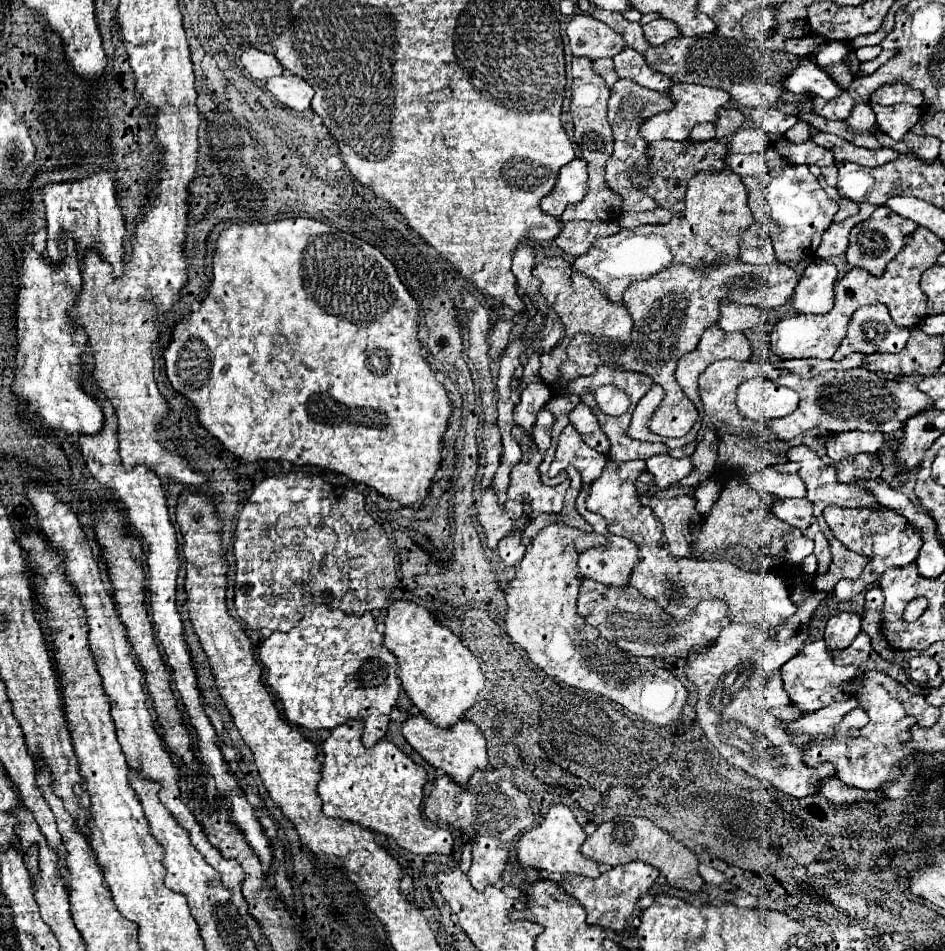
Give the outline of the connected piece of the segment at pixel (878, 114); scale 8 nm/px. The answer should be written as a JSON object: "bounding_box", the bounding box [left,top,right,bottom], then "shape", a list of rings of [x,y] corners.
{"bounding_box":[869,103,922,141],"shape":[[[869,103],[875,113],[876,124],[895,141],[902,137],[919,121],[922,116],[920,108],[904,103],[895,107]]]}

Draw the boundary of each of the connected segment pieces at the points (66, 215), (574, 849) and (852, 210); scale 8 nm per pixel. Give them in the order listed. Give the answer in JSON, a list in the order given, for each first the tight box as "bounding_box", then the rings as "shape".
[{"bounding_box":[42,169,124,277],"shape":[[[100,169],[96,173],[90,173],[74,183],[48,183],[42,189],[44,205],[46,205],[46,221],[48,221],[48,247],[46,255],[52,263],[60,263],[64,259],[64,241],[66,235],[70,235],[76,243],[82,245],[82,251],[98,249],[104,259],[114,267],[116,277],[122,275],[124,263],[124,215],[118,203],[118,191],[116,191],[116,179],[114,171]]]},{"bounding_box":[516,805,600,877],"shape":[[[552,805],[544,817],[544,821],[538,827],[532,827],[526,831],[518,841],[516,841],[516,855],[522,867],[538,869],[538,871],[548,871],[548,873],[576,873],[576,875],[586,875],[586,877],[598,877],[600,869],[598,863],[584,857],[580,847],[586,841],[584,829],[578,825],[576,817],[572,811],[564,805]]]},{"bounding_box":[834,197,858,221],"shape":[[[840,197],[840,199],[838,199],[838,205],[840,205],[840,211],[838,211],[838,215],[834,217],[834,221],[844,221],[844,219],[848,219],[848,217],[858,215],[858,203],[856,203],[856,201],[850,201],[850,199]]]}]

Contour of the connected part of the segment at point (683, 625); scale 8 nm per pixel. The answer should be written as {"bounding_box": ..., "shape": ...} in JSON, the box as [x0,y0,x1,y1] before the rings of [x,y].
{"bounding_box":[578,579,730,659],"shape":[[[582,579],[580,597],[578,597],[578,613],[596,627],[606,639],[614,641],[620,649],[632,655],[646,657],[678,657],[684,659],[692,653],[694,647],[708,647],[716,641],[722,627],[730,623],[728,605],[722,599],[706,599],[700,601],[698,607],[684,619],[678,621],[674,615],[668,615],[654,599],[646,599],[632,587],[608,587],[600,585],[592,579]]]}

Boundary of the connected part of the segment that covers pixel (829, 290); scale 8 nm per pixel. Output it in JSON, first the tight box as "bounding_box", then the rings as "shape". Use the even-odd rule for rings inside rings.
{"bounding_box":[792,263,836,314],"shape":[[[814,263],[804,269],[802,279],[798,281],[792,305],[798,313],[825,314],[834,303],[834,285],[836,285],[836,267],[832,263]]]}

